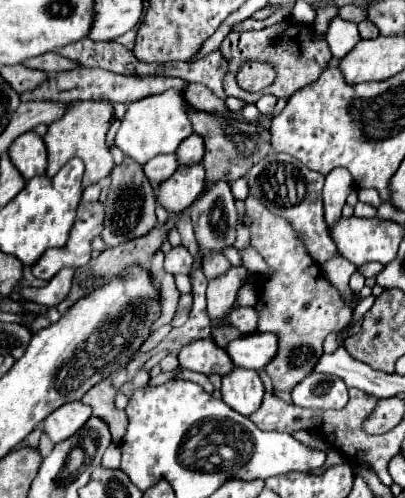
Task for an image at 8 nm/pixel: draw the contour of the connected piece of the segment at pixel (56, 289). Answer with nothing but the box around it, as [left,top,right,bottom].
[21,269,75,307]

